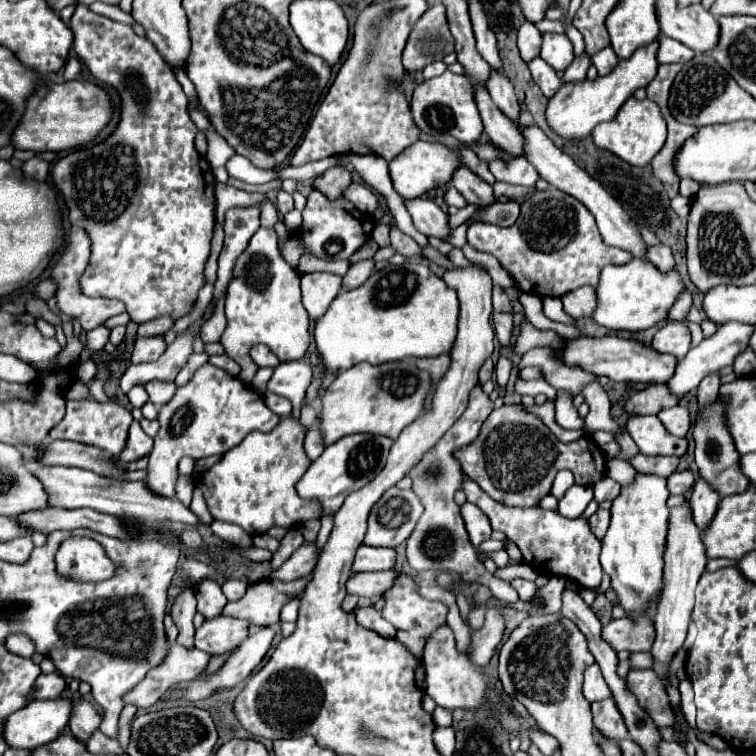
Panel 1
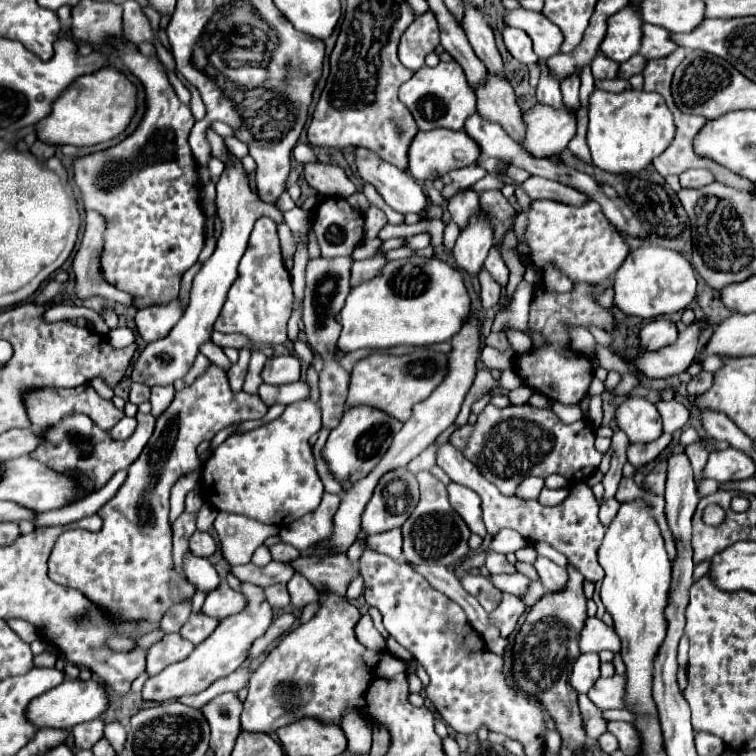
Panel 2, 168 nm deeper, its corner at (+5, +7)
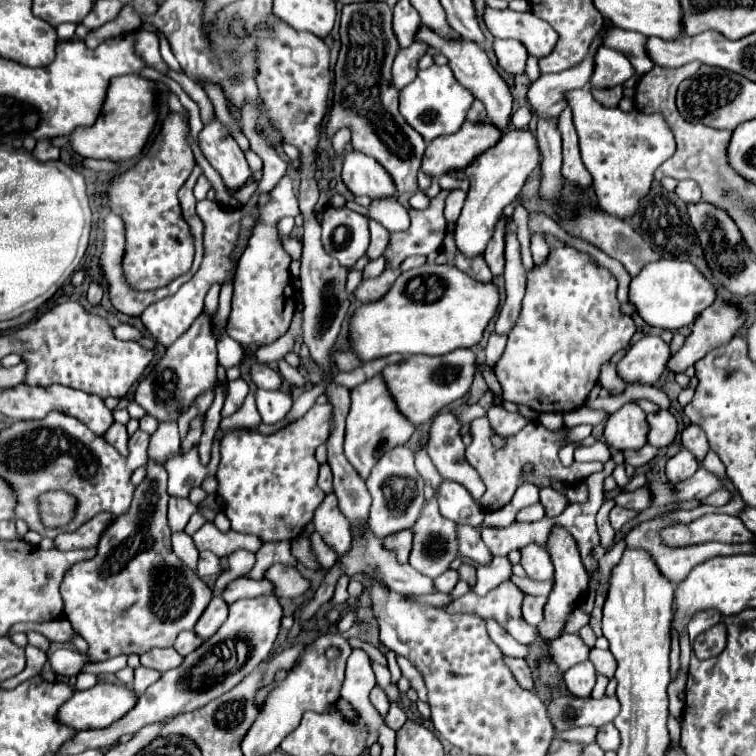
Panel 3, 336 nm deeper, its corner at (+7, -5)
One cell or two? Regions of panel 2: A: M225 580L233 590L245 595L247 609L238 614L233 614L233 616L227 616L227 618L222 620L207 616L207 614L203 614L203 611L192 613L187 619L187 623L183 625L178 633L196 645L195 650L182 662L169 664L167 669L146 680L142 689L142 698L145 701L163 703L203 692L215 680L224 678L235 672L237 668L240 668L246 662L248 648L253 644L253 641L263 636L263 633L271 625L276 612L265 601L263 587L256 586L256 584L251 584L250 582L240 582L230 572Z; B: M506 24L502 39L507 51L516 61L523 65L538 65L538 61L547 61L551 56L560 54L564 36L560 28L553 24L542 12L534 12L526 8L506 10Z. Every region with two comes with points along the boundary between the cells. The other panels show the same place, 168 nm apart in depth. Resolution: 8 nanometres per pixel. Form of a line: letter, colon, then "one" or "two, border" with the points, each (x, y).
A: two, border (220, 620), (212, 632), (196, 645)
B: two, border (507, 26), (513, 25), (525, 32), (531, 40), (531, 47), (539, 60)

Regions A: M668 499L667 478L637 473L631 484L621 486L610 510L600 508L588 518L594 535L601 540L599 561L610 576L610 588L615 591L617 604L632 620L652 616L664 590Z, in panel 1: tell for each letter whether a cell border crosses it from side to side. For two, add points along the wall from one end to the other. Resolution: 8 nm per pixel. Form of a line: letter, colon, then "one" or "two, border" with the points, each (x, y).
A: two, border (609, 510), (608, 528), (600, 539)

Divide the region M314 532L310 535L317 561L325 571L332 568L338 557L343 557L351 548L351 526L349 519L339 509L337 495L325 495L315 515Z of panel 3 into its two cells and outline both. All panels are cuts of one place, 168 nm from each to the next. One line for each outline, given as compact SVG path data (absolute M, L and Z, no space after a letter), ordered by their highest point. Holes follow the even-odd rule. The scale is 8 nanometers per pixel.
M325 495L315 515L313 515L314 532L317 532L331 548L335 549L338 557L343 557L351 548L351 526L349 519L339 509L337 495Z
M313 532L313 534L310 535L310 540L312 542L313 551L316 554L317 561L321 564L322 569L327 571L328 568L332 568L338 559L335 549L328 546L317 532Z

